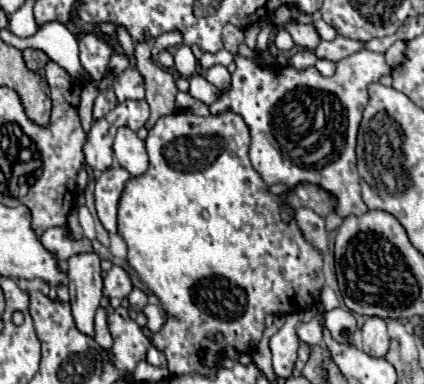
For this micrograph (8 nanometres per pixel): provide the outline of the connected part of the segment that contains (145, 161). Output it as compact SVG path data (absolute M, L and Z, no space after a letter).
M119 128L115 136L115 158L117 162L131 174L141 176L149 168L149 156L145 150L145 142L139 140L139 136L129 128Z

